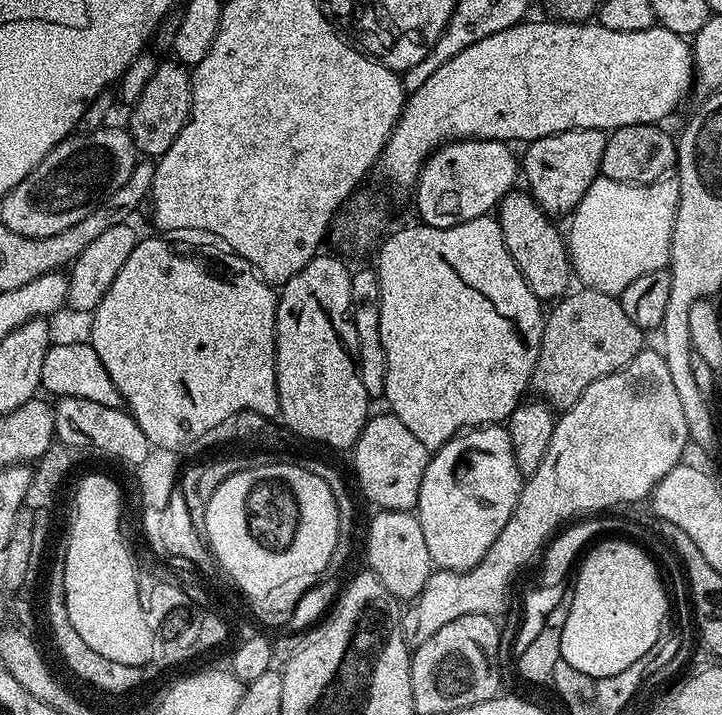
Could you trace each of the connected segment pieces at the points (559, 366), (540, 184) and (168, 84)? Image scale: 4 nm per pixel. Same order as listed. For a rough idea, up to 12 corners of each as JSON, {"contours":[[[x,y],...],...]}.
{"contours":[[[561,296],[531,391],[572,408],[645,347],[617,297]],[[575,128],[527,145],[522,180],[549,217],[579,209],[607,135]],[[157,63],[126,131],[144,158],[174,146],[192,110],[192,77]]]}

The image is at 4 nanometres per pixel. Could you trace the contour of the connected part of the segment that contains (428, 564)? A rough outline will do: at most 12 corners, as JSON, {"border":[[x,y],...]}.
{"border":[[375,513],[368,564],[401,602],[434,565],[419,516]]}

